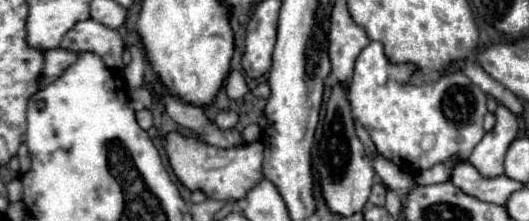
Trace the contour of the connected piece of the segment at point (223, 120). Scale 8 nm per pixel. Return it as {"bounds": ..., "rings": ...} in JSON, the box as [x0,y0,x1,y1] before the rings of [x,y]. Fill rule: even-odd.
{"bounds":[215,108,239,128],"rings":[[[223,108],[223,110],[217,114],[217,118],[215,118],[215,122],[217,122],[219,128],[233,128],[233,126],[237,124],[237,120],[239,120],[239,116],[237,116],[237,112],[231,110],[231,108]]]}

